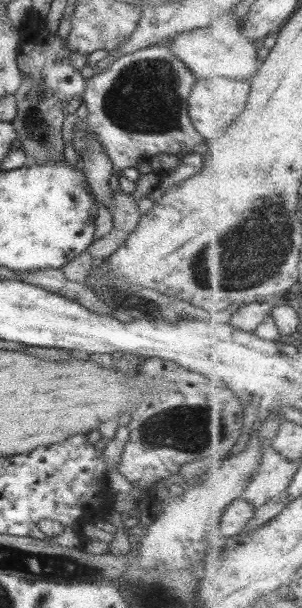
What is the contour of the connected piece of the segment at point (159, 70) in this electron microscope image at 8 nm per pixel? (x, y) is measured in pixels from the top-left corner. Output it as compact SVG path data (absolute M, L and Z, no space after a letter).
M166 44L150 45L125 55L121 54L102 73L87 79L81 94L82 103L87 108L85 125L87 131L94 133L95 139L101 142L114 172L128 167L137 168L140 161L156 154L180 157L201 149L204 140L194 130L187 115L187 96L195 80L185 64L178 57L172 56Z

